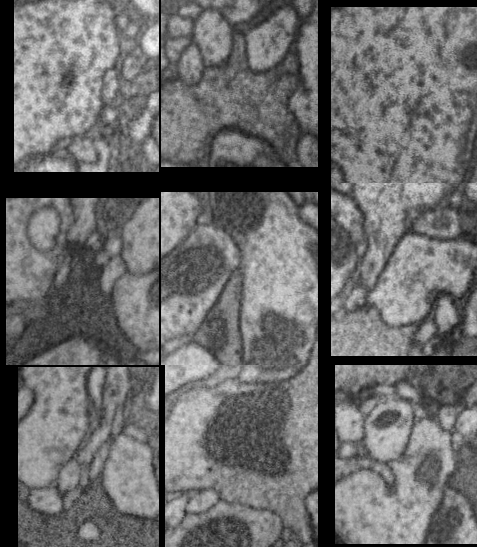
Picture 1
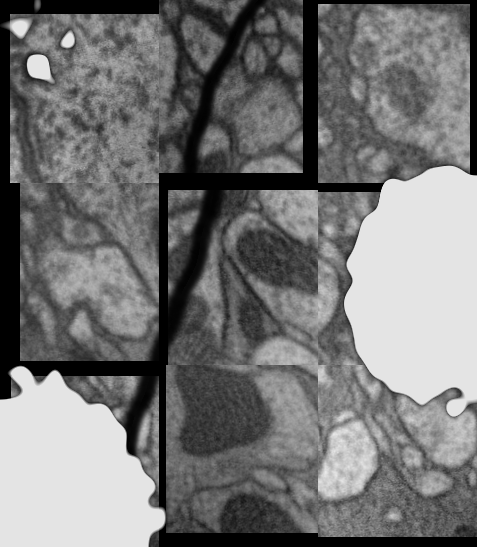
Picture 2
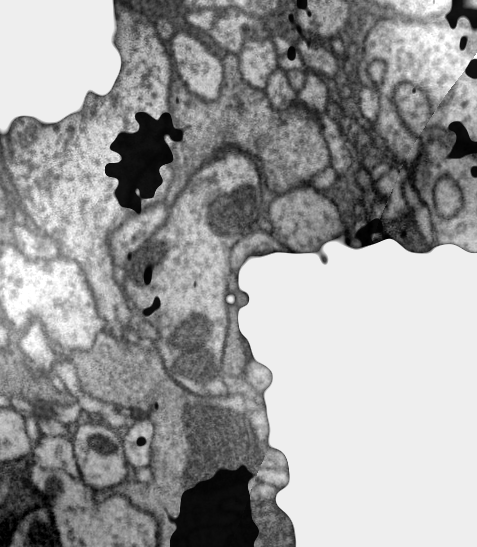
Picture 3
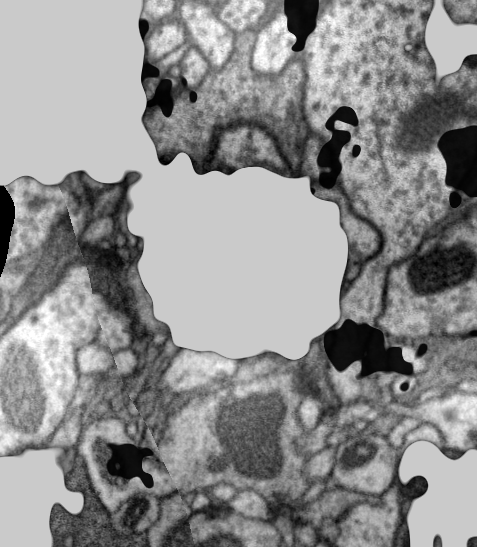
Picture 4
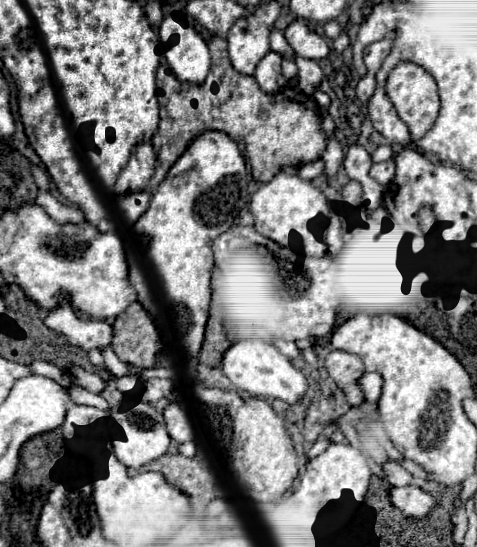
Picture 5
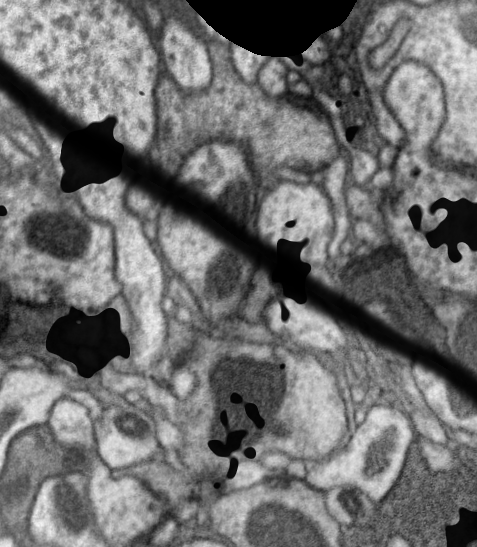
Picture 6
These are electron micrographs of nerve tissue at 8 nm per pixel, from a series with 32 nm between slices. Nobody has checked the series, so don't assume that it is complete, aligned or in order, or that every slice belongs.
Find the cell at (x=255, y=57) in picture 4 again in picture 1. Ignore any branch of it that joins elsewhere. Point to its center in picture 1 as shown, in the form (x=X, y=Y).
(x=267, y=44)

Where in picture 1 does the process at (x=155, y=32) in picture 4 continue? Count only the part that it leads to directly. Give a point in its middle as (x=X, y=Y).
(x=154, y=40)

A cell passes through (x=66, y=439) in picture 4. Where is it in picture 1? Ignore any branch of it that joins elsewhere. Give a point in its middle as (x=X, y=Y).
(x=68, y=477)

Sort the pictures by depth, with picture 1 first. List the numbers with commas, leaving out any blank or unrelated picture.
1, 2, 3, 5, 6, 4

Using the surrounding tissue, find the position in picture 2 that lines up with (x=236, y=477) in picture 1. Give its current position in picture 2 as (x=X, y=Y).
(x=236, y=457)

